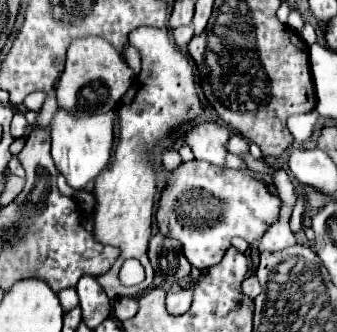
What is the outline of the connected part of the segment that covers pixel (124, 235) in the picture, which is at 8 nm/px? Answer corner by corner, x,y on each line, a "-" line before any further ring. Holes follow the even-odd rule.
137,28
129,34
129,44
133,48
139,50
141,54
141,74
137,76
135,84
127,90
127,94
121,98
119,106
117,106
117,114
119,114
119,146
115,152
115,160
111,162
111,166
95,180
95,188
93,188
93,196
97,200
95,206
95,226
93,226
93,238
105,246
117,246
121,250
119,258
115,260
111,270
97,276
97,282
103,286
103,290
107,292
109,298
113,298
113,290
115,296
139,296
141,292
152,287
155,271
151,266
149,258
147,258
147,244
151,238
151,222
153,222
153,206
155,206
155,192
157,192
157,184
155,184
155,170
151,168
151,160
149,160
149,150
153,150
153,144
167,138
167,134
171,130
179,130
183,124
197,120
197,116
201,114
201,102
195,90
195,76
193,76
193,66
191,60
175,46
171,34
167,28
-
127,258
137,258
145,269
145,281
141,286
123,286
118,279
118,273
122,264

